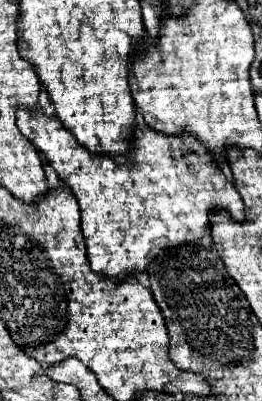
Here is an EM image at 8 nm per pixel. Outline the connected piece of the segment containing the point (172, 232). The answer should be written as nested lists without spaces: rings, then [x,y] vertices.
[[[18,109],[16,123],[20,133],[36,149],[40,149],[48,165],[76,197],[82,213],[80,227],[86,239],[90,267],[94,273],[100,273],[110,281],[124,281],[130,275],[144,273],[148,265],[170,247],[180,247],[182,243],[200,243],[200,239],[210,233],[210,215],[218,211],[230,213],[230,217],[238,223],[244,221],[244,203],[240,193],[224,177],[220,167],[214,165],[214,159],[202,151],[202,145],[188,135],[162,135],[150,127],[136,127],[132,153],[108,157],[84,151],[84,147],[80,147],[74,135],[56,117],[48,117],[42,111],[30,115],[28,111]]]

